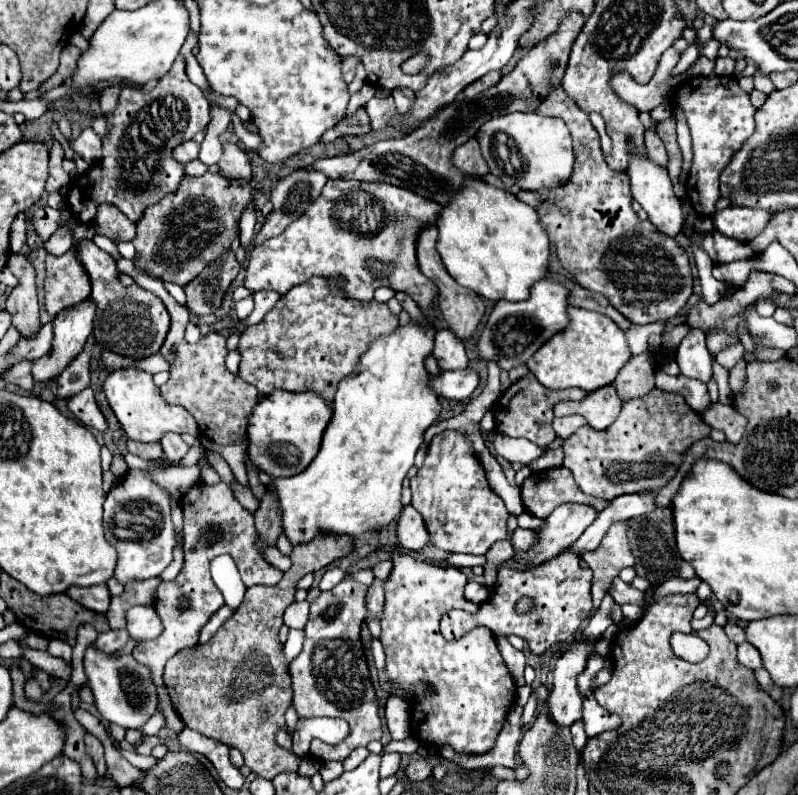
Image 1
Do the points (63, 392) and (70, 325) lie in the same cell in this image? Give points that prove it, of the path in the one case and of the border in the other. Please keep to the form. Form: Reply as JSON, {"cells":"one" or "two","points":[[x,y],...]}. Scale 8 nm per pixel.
{"cells":"two","points":[[57,379],[62,374],[62,371],[69,367],[70,363],[80,353],[83,353],[88,337],[91,336]]}

